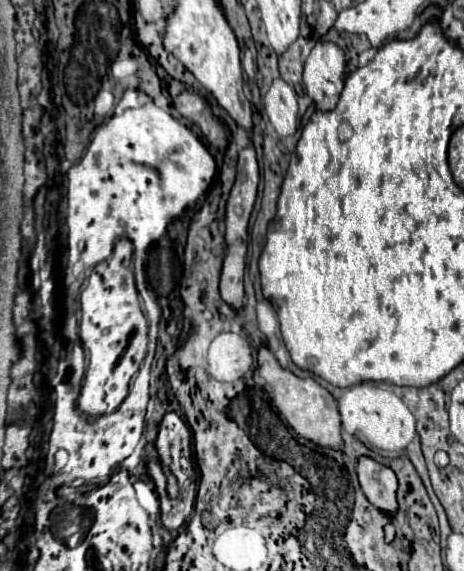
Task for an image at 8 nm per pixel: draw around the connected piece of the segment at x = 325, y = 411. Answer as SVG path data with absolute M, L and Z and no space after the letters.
M267 347L259 349L259 365L253 373L255 383L259 383L271 397L271 401L275 403L275 407L279 409L281 417L287 419L287 423L293 427L293 431L301 437L305 437L307 441L319 445L319 447L329 447L335 451L341 451L345 441L341 435L341 415L337 409L337 399L325 389L321 387L315 379L301 379L295 377L291 371L283 369L273 353Z

